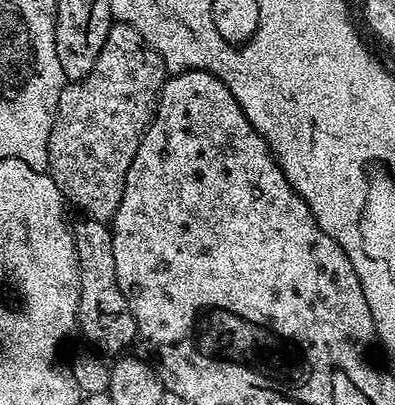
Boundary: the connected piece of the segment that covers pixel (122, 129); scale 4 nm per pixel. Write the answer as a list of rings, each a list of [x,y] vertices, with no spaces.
[[[115,22],[112,23],[109,34],[105,38],[105,46],[101,46],[101,54],[97,54],[97,62],[93,62],[93,70],[89,70],[89,74],[83,80],[72,80],[64,83],[59,99],[59,109],[55,112],[55,121],[51,127],[49,142],[47,143],[47,172],[53,178],[53,182],[57,182],[64,201],[68,205],[76,204],[83,211],[80,213],[84,217],[104,222],[115,219],[115,212],[119,208],[125,190],[125,178],[129,174],[129,166],[133,166],[133,158],[137,154],[139,140],[147,131],[147,127],[150,126],[152,118],[155,117],[155,107],[159,105],[159,91],[163,89],[164,79],[163,59],[159,57],[157,50],[153,50],[147,45],[145,38],[141,38],[141,34],[137,34],[137,30],[133,26]]]

